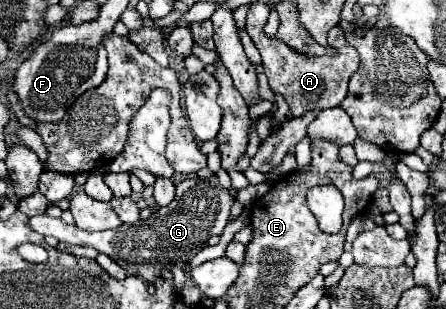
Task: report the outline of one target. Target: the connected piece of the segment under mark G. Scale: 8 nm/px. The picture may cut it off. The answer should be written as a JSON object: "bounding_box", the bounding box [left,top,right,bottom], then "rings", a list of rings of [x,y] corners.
{"bounding_box":[29,175,233,281],"rings":[[[213,175],[211,179],[185,179],[177,185],[177,195],[175,203],[169,207],[159,209],[155,215],[151,215],[145,221],[137,221],[131,225],[121,225],[117,229],[101,231],[101,233],[89,233],[81,231],[75,225],[67,225],[61,219],[53,219],[49,215],[35,215],[29,217],[29,227],[47,237],[55,237],[59,243],[69,243],[69,245],[87,245],[95,247],[99,253],[109,255],[111,259],[117,259],[121,267],[129,271],[129,275],[141,275],[149,281],[161,275],[161,269],[171,269],[171,265],[185,265],[191,261],[203,247],[207,247],[207,239],[213,235],[221,235],[229,211],[233,207],[233,197],[231,193],[221,187],[219,179]]]}

